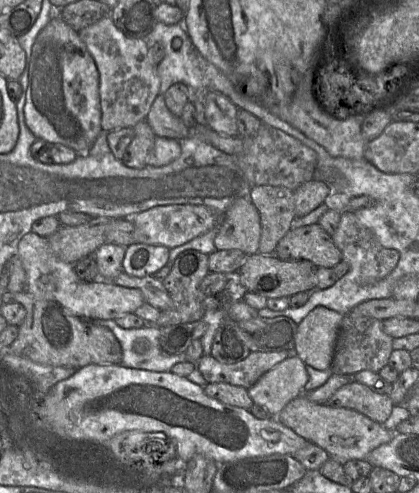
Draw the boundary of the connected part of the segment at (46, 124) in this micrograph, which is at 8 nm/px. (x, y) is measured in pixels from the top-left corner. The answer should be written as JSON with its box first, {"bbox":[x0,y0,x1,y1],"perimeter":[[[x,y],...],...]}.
{"bbox":[24,16,102,154],"perimeter":[[[61,16],[50,19],[32,46],[24,115],[28,128],[37,139],[49,144],[63,144],[78,154],[87,153],[102,132],[99,72],[78,32]]]}

